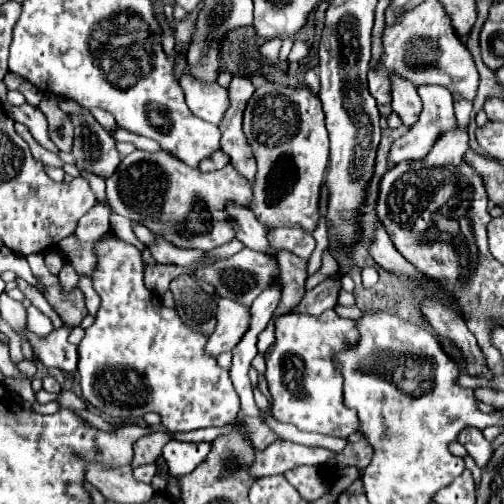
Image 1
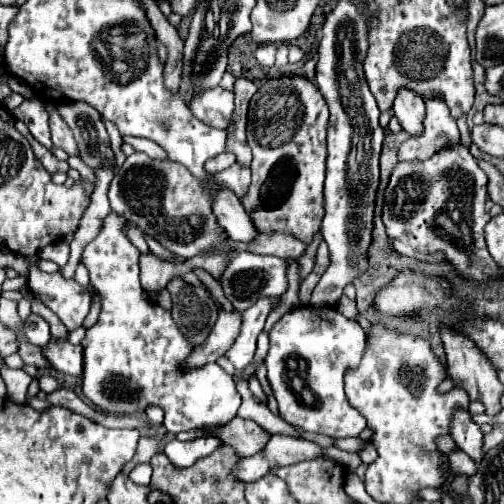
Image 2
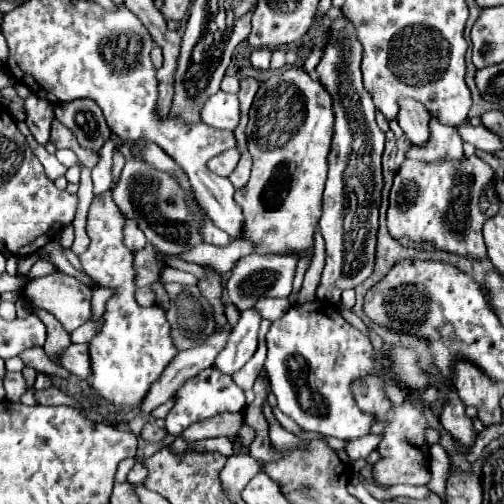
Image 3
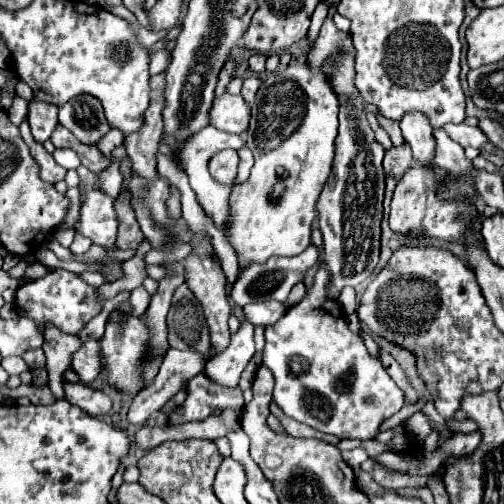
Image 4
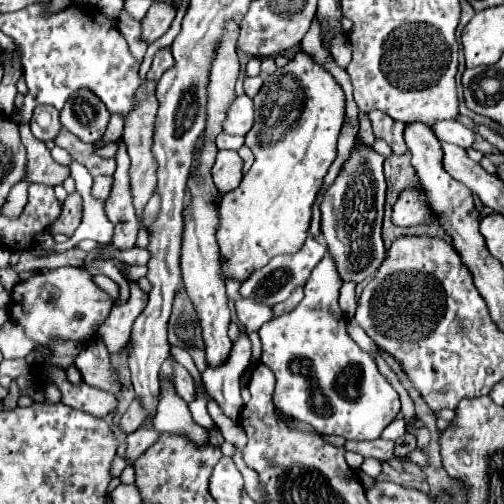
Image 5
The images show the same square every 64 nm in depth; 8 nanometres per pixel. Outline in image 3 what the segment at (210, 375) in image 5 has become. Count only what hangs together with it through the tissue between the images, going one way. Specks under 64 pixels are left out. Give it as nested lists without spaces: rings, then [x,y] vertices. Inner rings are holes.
[[[244,310],[240,314],[238,326],[232,330],[232,336],[228,338],[224,352],[220,352],[212,368],[224,372],[226,376],[238,372],[256,352],[258,326],[260,326],[260,316],[254,310]]]

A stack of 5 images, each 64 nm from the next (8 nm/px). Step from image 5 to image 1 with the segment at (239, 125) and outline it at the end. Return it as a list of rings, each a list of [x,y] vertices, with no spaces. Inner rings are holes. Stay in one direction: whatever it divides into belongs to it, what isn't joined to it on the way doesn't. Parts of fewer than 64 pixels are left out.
[[[186,72],[180,78],[180,86],[186,94],[186,104],[192,110],[192,114],[218,126],[230,104],[228,90],[218,84],[198,82],[196,78],[188,76]]]

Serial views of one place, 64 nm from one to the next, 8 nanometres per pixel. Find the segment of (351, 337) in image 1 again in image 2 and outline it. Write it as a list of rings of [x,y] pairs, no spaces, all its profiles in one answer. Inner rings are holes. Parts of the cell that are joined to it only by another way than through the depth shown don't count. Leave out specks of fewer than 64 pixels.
[[[292,308],[270,332],[270,350],[266,356],[268,380],[278,402],[280,416],[306,432],[318,432],[332,438],[360,436],[366,428],[364,416],[348,404],[344,376],[364,358],[366,332],[358,322],[344,318],[336,308]]]

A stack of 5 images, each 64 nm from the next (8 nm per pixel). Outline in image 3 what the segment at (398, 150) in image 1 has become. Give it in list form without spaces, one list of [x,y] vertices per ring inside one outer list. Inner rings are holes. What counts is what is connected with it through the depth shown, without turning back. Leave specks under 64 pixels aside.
[[[434,118],[430,120],[430,140],[426,146],[418,148],[412,146],[408,152],[408,158],[412,160],[440,160],[440,158],[450,158],[450,160],[462,160],[462,140],[452,126],[442,126]]]

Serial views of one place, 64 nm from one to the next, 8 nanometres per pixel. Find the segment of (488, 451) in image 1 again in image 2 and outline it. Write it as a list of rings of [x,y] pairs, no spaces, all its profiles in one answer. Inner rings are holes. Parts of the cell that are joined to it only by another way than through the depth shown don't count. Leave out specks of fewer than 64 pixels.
[[[458,408],[452,416],[452,432],[450,432],[452,440],[456,442],[456,446],[460,450],[464,450],[472,460],[480,460],[482,458],[482,438],[484,434],[480,432],[478,424],[472,420],[472,416],[464,410],[464,408]]]

